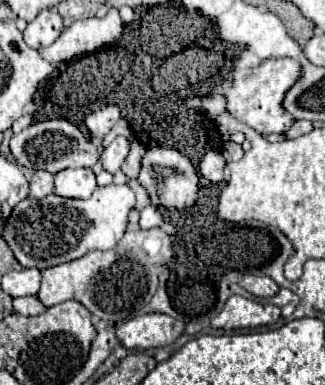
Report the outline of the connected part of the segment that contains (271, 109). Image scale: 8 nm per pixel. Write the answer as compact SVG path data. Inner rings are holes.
M269 58L257 68L233 68L231 76L215 86L213 92L227 96L227 112L245 122L259 134L285 134L293 126L293 116L283 108L285 94L301 78L301 64L293 58Z

